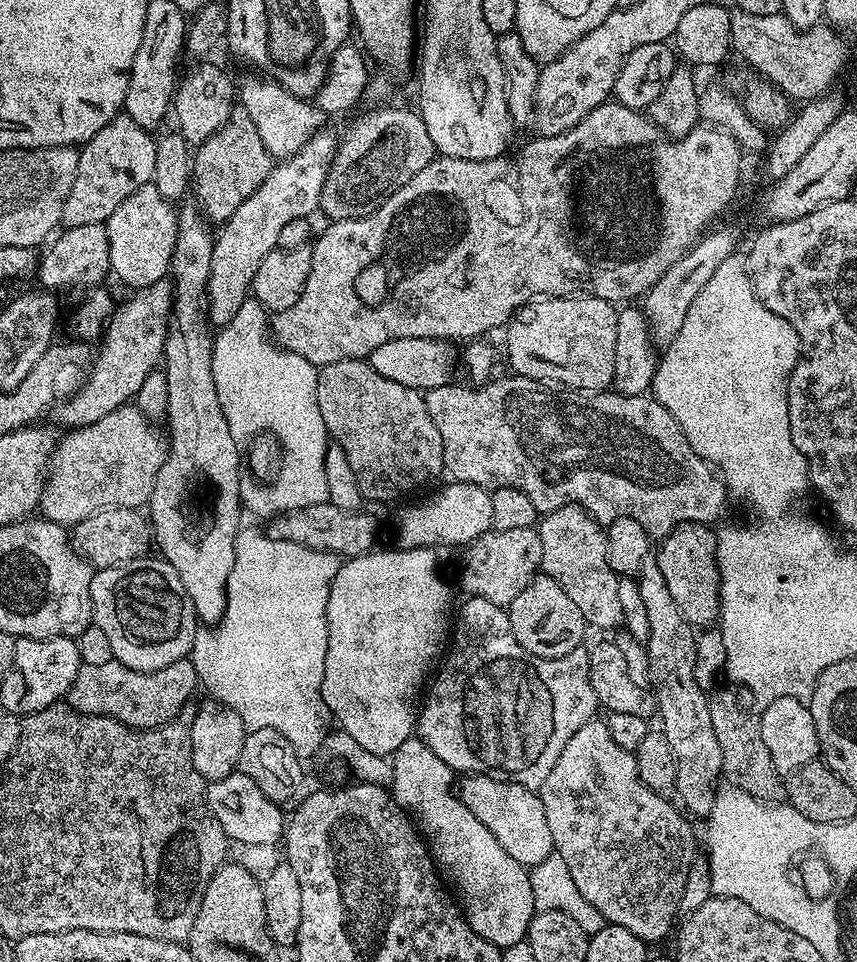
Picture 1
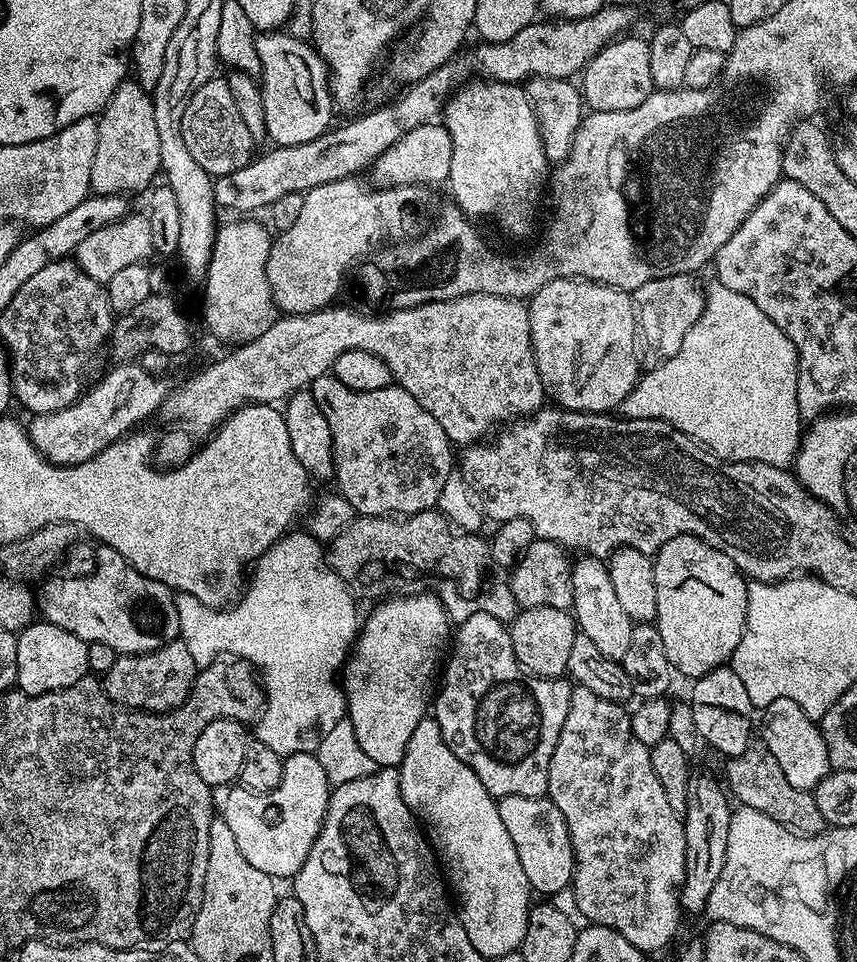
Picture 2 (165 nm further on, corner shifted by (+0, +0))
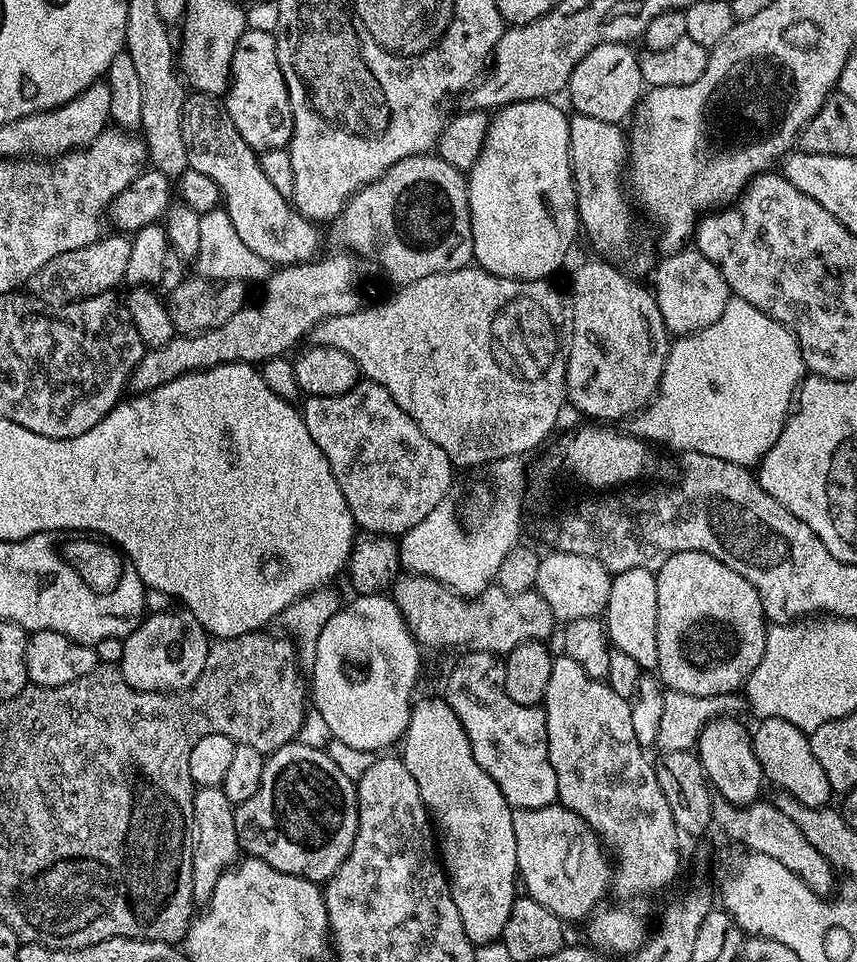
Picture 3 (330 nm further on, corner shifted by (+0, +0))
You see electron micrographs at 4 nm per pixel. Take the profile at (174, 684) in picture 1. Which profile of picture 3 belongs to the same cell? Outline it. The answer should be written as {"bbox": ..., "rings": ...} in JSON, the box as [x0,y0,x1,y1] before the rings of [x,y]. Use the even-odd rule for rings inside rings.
{"bbox":[120,610,210,692],"rings":[[[169,610],[145,615],[144,621],[129,636],[123,637],[120,673],[134,690],[143,692],[180,692],[189,688],[202,674],[208,657],[210,637],[187,610]]]}

